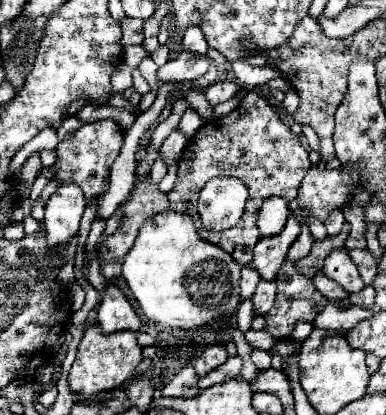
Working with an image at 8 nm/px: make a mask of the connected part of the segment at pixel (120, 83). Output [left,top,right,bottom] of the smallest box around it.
[110,66,132,94]

